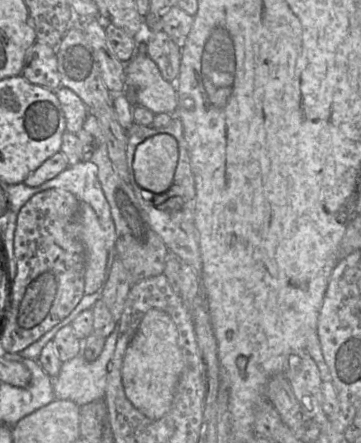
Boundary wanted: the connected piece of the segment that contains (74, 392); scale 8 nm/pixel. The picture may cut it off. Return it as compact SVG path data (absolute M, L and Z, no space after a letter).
M117 329L105 339L101 354L92 362L87 361L82 354L63 362L59 374L52 379L55 399L69 400L79 406L83 406L96 400L103 400L108 379L108 364L115 351L116 339Z

